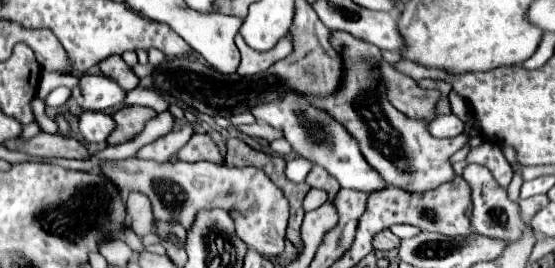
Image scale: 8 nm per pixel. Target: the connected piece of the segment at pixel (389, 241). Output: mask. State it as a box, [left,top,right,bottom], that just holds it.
[372,229,399,250]

